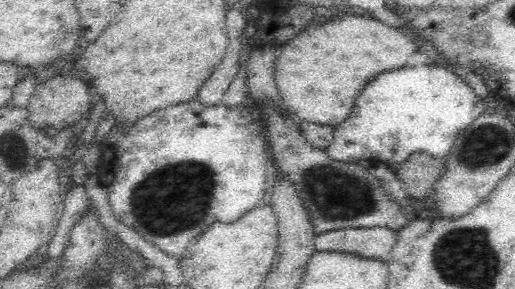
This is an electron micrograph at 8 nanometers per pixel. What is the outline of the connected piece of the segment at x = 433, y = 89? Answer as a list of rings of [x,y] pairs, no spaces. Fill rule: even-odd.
[[[402,67],[372,79],[356,99],[354,111],[345,122],[335,126],[332,143],[324,152],[332,160],[359,162],[372,167],[385,166],[393,169],[402,165],[413,153],[427,153],[444,159],[450,152],[458,134],[465,130],[479,115],[489,111],[484,98],[480,98],[468,82],[462,80],[451,69],[437,67]]]

